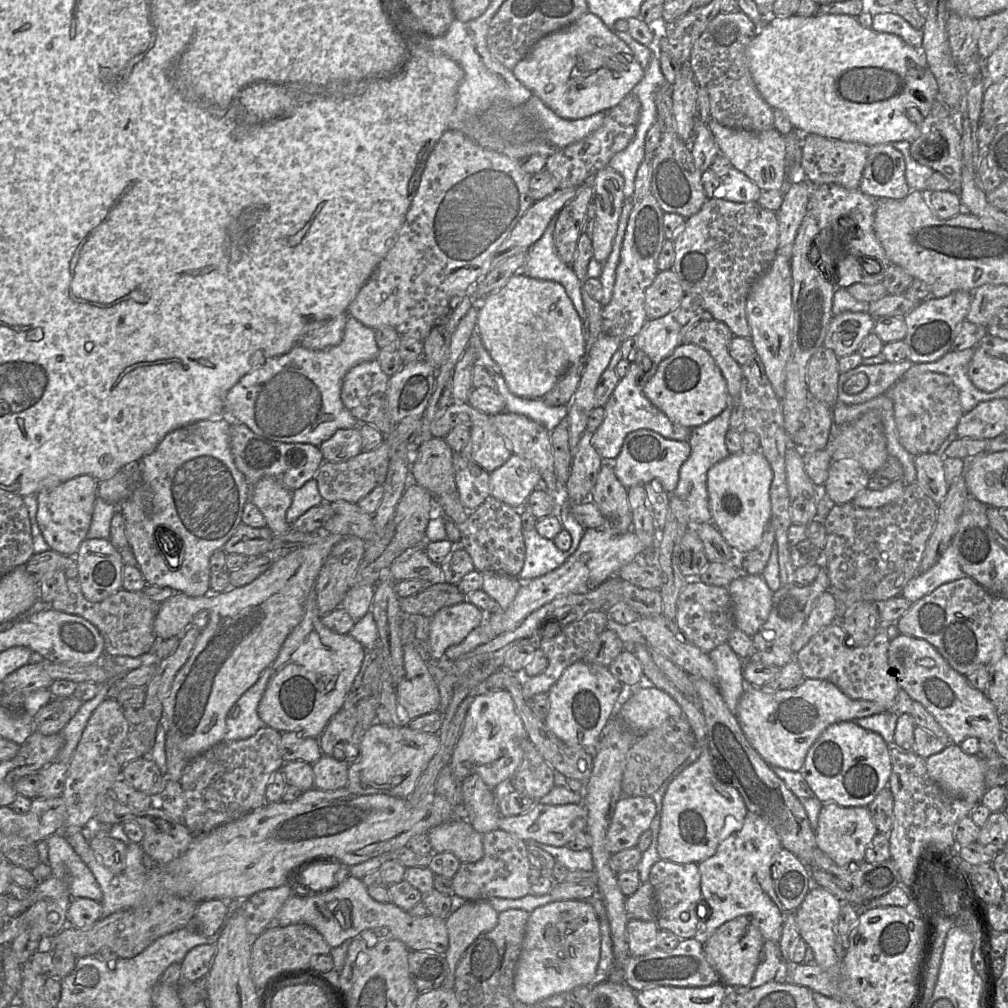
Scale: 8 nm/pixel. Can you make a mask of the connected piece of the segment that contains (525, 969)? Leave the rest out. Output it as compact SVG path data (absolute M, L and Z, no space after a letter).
M565 900L542 905L529 915L514 975L518 1001L534 1004L550 996L568 993L578 986L590 986L600 959L600 926L593 906L586 900Z

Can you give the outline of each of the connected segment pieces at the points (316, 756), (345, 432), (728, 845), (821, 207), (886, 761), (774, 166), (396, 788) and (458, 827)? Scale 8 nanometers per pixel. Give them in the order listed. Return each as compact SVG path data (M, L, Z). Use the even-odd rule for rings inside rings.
M295 732L282 733L280 753L284 763L299 760L310 765L315 764L323 755L319 746L319 739Z
M359 426L339 429L319 446L324 461L344 462L363 451Z
M748 811L742 828L723 840L711 857L698 863L701 894L711 908L711 915L705 922L698 924L693 937L695 940L704 944L723 923L739 916L748 916L757 925L764 940L779 942L788 911L783 907L773 889L771 865L781 848L780 839L772 826L759 815Z
M836 184L812 186L809 192L807 211L818 223L819 233L811 245L816 252L816 266L819 266L822 261L825 262L825 269L818 268L824 278L830 280L837 288L848 288L856 283L875 285L883 281L890 261L874 231L875 199L873 197L862 193L859 189L847 190ZM867 257L874 258L880 265L880 271L877 274L868 269L870 267L863 266Z
M845 721L828 726L808 750L802 769L806 782L822 803L868 807L888 786L892 771L889 745L877 733Z
M710 119L707 123L719 147L719 153L726 156L736 168L752 180L762 191L781 190L786 181L785 138L775 129L751 132L731 129Z
M375 721L364 733L358 758L349 765L346 787L354 794L386 794L406 799L439 747L438 734L416 731L408 725L391 727Z
M454 819L434 827L428 836L434 853L451 852L460 862L476 862L484 856L483 834L476 831L466 819Z

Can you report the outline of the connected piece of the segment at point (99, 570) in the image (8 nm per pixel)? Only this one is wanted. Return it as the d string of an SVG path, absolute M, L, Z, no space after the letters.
M84 539L76 560L81 591L88 601L101 602L122 588L124 562L109 539Z

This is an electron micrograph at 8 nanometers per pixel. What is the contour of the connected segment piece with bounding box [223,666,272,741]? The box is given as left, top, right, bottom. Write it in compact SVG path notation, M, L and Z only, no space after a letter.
M267 667L257 680L229 710L226 718L226 732L223 741L244 740L253 736L265 723L258 715L258 706L272 675Z

